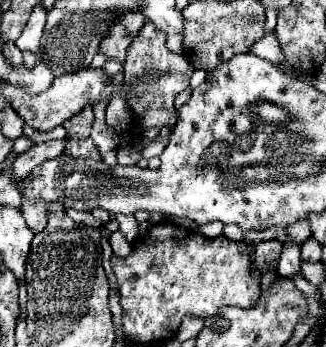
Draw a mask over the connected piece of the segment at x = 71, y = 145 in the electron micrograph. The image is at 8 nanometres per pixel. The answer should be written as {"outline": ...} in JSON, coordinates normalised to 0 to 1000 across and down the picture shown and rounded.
{"outline":[[[209,395],[202,401],[196,441],[215,447],[215,452],[276,452],[288,464],[313,464],[288,406],[252,406],[252,401],[233,401],[233,395]]]}

